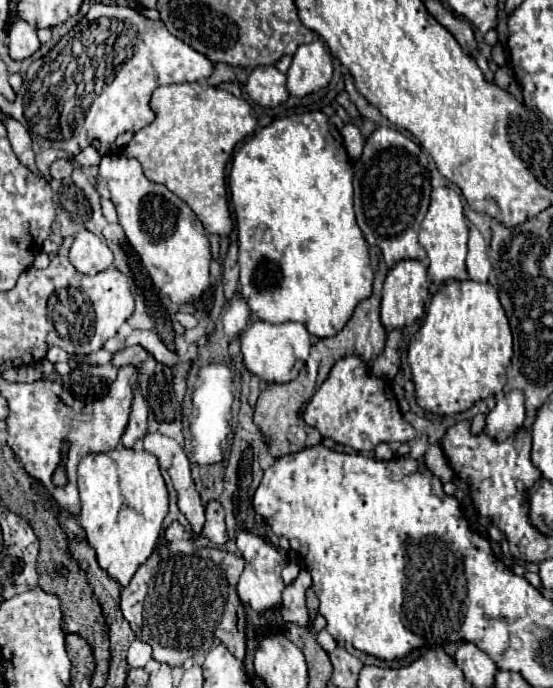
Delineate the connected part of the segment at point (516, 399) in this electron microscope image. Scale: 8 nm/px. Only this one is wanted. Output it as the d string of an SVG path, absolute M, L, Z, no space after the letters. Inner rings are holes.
M512 390L490 410L490 414L486 416L484 432L494 440L504 442L522 426L524 414L524 396L522 392Z

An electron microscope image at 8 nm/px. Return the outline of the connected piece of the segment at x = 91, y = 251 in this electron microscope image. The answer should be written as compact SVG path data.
M80 230L70 246L70 262L82 274L98 274L112 266L112 250L96 234Z

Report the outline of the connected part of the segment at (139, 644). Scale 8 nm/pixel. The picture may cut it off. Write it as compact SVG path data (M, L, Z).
M134 640L132 644L130 644L130 648L128 648L128 658L126 658L126 662L128 662L128 666L130 668L142 668L142 666L146 666L146 662L152 658L152 648L150 648L150 644L146 644L146 642L142 642L142 640Z

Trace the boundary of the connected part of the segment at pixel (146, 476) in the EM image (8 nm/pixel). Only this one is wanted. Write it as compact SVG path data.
M122 444L108 452L88 454L78 466L78 490L82 500L82 512L78 522L86 532L88 544L96 550L100 568L104 568L114 580L126 586L138 566L142 566L156 550L162 532L162 522L168 514L168 490L160 474L158 458L146 450L136 452L132 448L124 448Z

